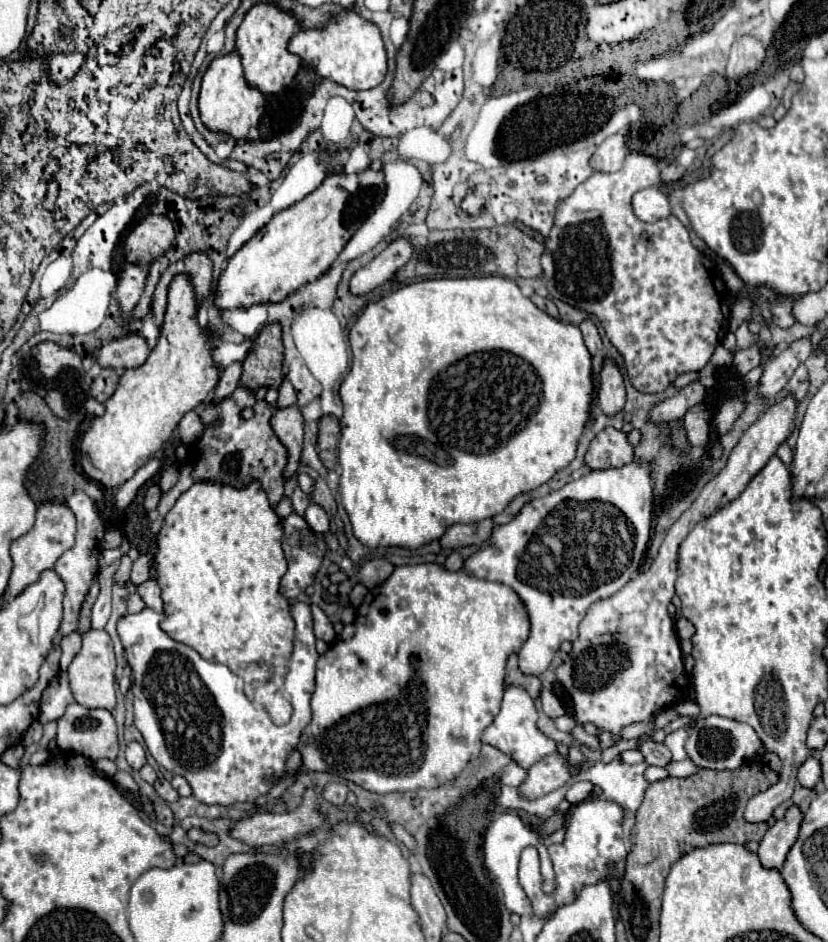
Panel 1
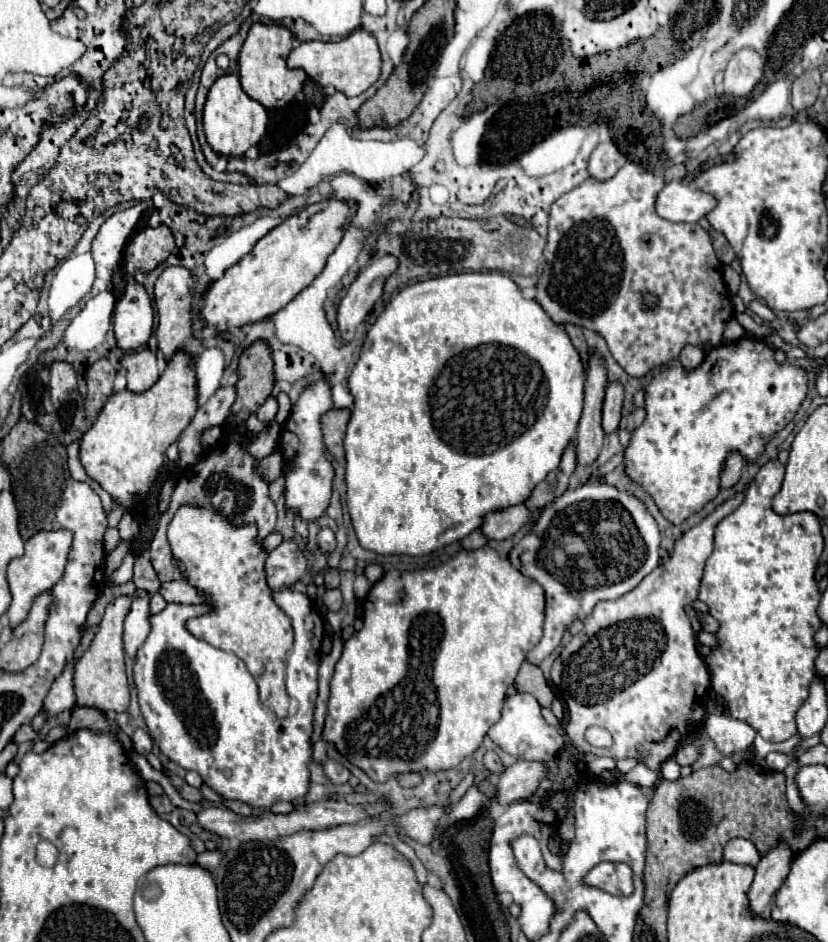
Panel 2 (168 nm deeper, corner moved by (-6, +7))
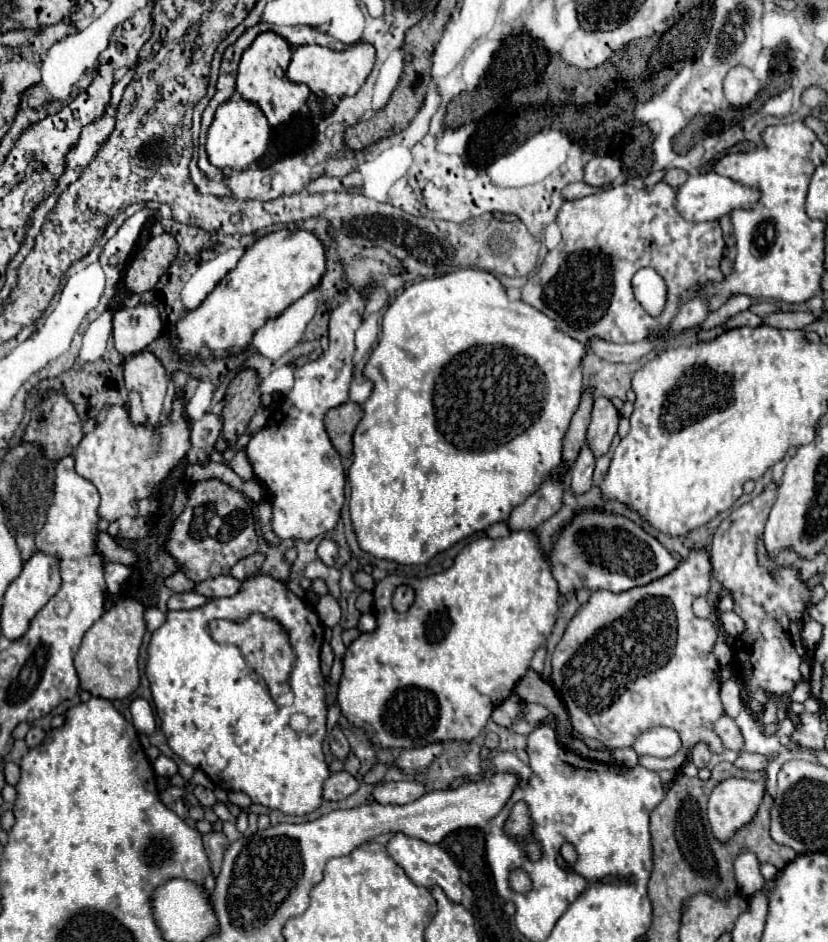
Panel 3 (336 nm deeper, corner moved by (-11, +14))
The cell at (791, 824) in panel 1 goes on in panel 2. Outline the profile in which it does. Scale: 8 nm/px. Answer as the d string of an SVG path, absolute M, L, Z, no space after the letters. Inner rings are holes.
M782 843L770 855L764 855L760 863L756 865L756 877L748 891L748 903L750 913L756 917L770 917L770 911L774 907L774 895L778 887L784 883L788 871L790 871L792 851L786 851Z

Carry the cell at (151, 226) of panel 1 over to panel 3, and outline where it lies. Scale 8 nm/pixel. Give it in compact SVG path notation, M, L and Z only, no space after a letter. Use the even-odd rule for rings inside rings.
M163 232L153 236L147 242L147 246L143 246L127 266L125 272L127 288L137 294L151 290L157 284L157 280L165 274L169 264L175 260L175 256L177 256L177 240L171 234Z

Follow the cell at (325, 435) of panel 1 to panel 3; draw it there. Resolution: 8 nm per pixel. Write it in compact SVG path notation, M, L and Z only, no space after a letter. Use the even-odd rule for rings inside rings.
M345 402L337 408L331 408L325 414L327 434L341 456L347 456L347 458L351 456L351 450L353 450L351 436L353 436L353 430L361 416L363 416L363 410L355 402Z

